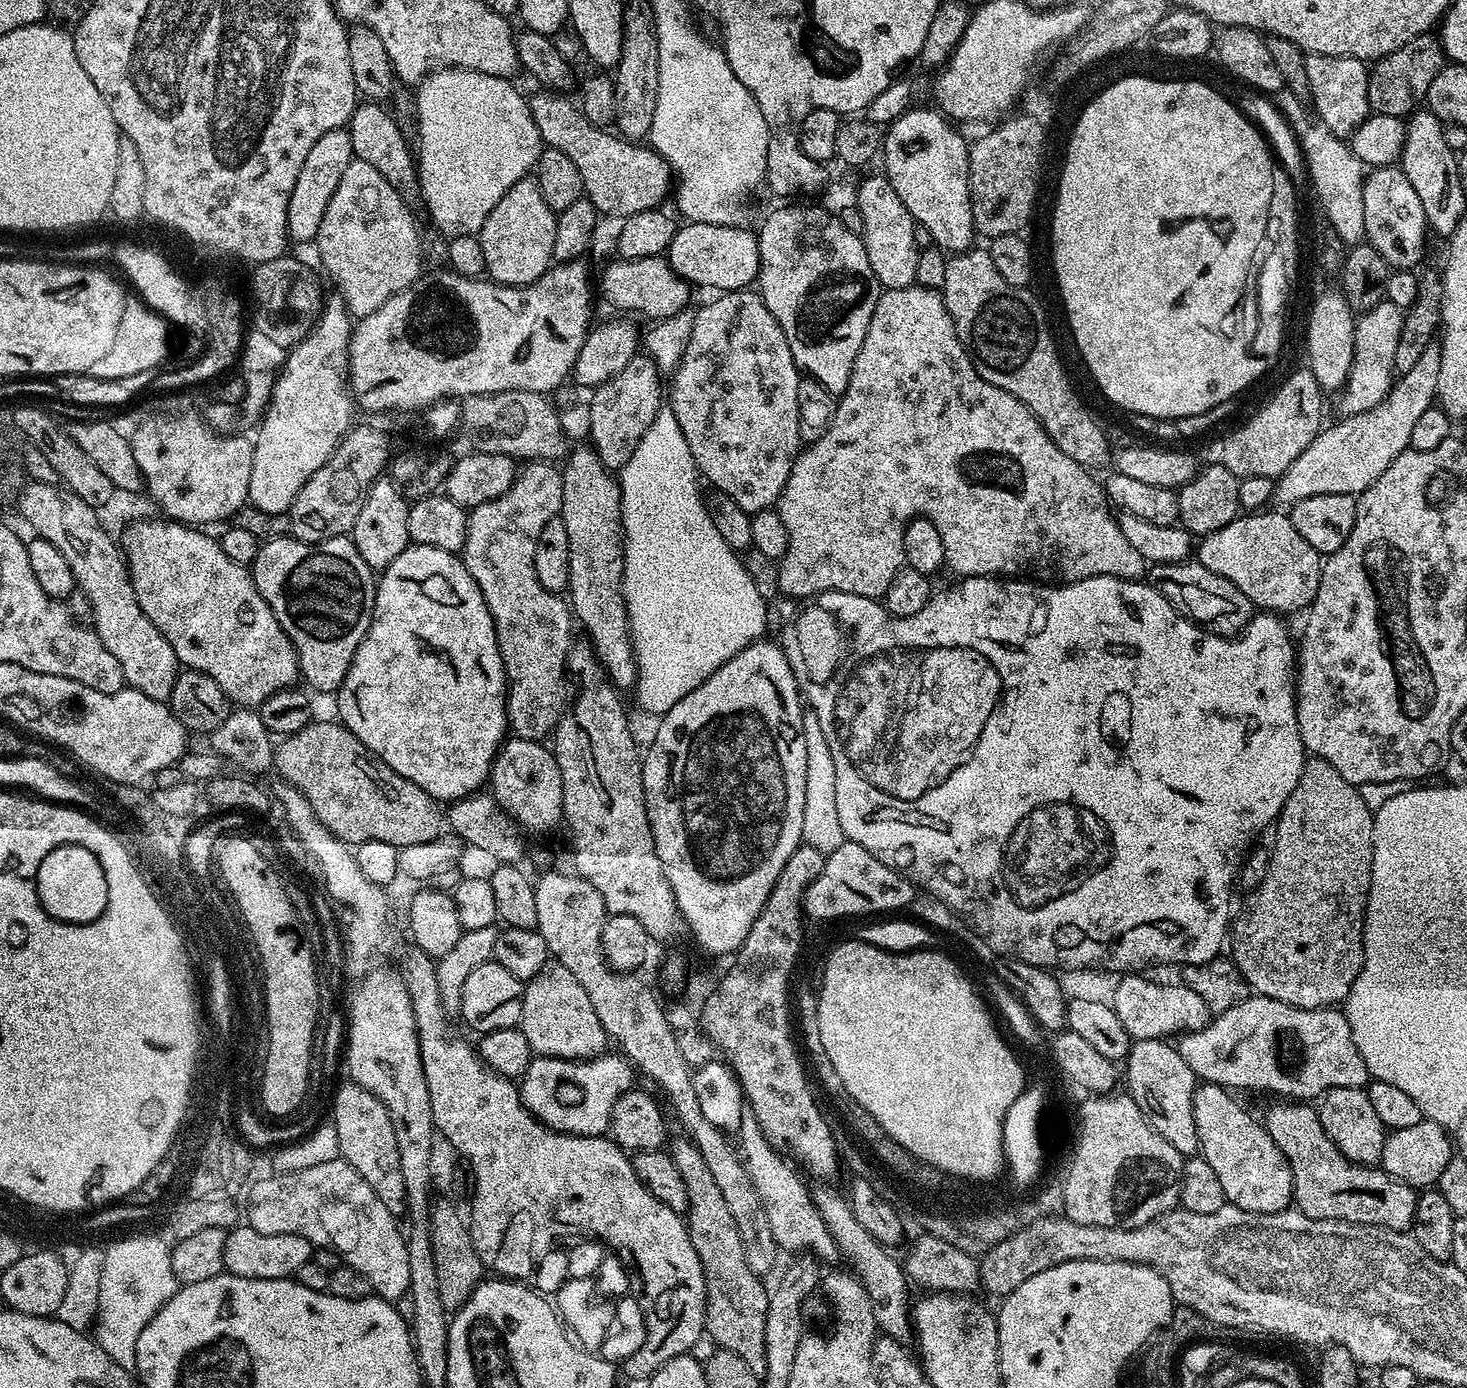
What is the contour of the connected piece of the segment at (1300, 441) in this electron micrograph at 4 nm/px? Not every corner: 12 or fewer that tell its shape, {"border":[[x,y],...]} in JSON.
{"border":[[1300,369],[1221,442],[1240,480],[1279,478],[1314,442],[1320,383]]}

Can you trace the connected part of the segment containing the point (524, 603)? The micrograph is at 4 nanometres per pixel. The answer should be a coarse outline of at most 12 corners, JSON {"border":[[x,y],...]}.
{"border":[[528,462],[468,512],[462,559],[494,618],[508,727],[551,733],[574,613],[534,570],[561,469]]}

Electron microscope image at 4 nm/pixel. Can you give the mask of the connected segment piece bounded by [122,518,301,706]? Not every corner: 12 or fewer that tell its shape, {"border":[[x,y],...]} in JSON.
{"border":[[171,518],[122,533],[138,606],[236,706],[301,679],[249,569]]}

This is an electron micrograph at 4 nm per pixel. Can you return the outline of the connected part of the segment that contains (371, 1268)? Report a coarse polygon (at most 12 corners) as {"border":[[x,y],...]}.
{"border":[[342,1158],[251,1181],[247,1227],[298,1234],[403,1301],[397,1217]]}

